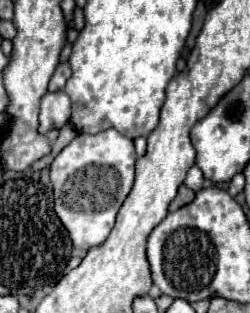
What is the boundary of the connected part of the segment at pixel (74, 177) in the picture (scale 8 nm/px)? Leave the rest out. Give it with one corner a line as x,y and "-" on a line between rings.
116,130
100,134
78,134
52,162
50,180
54,186
54,210
72,238
72,246
90,250
100,246
112,226
118,208
134,182
136,152
130,138

